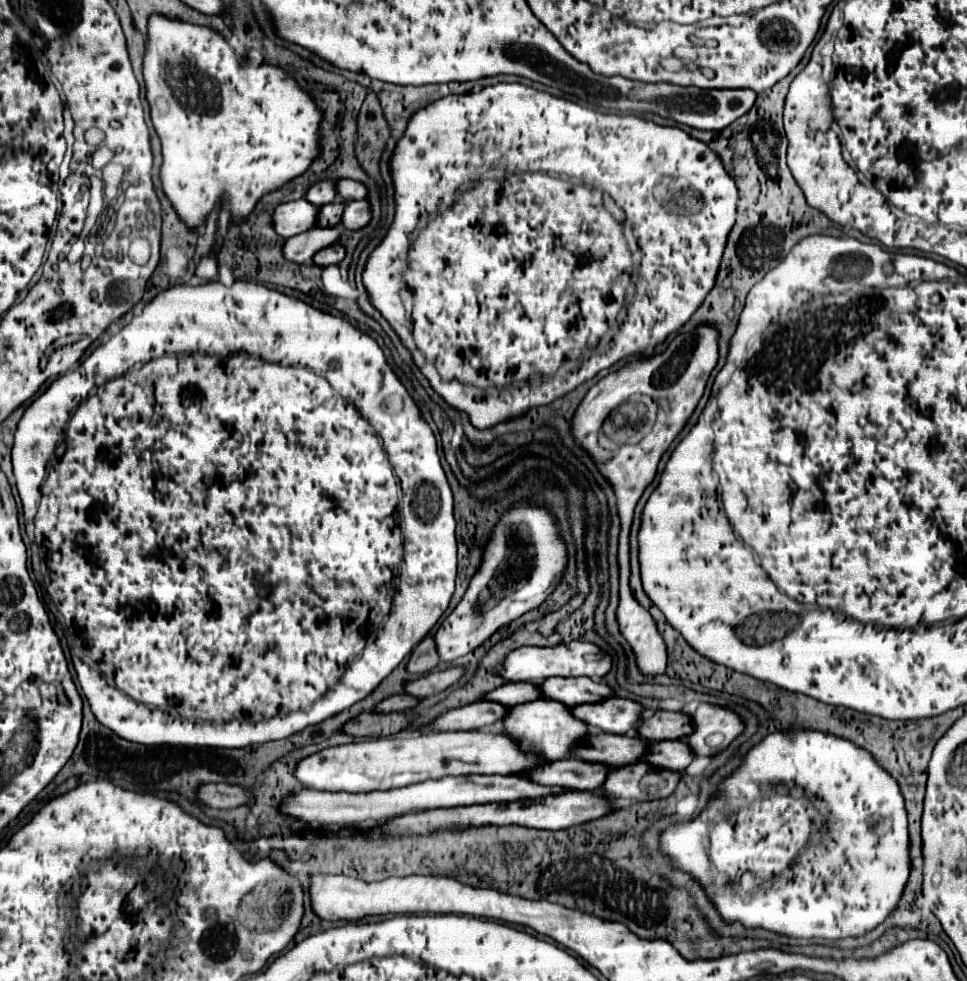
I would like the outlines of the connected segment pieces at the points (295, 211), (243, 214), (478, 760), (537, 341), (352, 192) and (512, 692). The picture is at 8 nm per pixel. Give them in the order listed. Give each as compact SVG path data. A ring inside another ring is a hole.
M306 199L282 203L274 209L274 231L288 239L298 233L304 233L316 225L318 207L310 205Z
M156 15L156 19L150 19L144 55L146 99L150 103L152 123L162 141L164 163L160 175L164 193L188 227L204 225L216 203L224 201L226 195L232 221L246 219L264 193L302 175L318 155L316 133L322 113L312 97L282 69L236 63L230 45L218 33L210 31L198 25L166 21L164 17L158 19Z
M452 731L452 733L430 733L408 739L372 739L350 745L338 745L322 749L298 763L294 775L304 787L320 791L348 791L368 793L378 789L396 789L422 783L428 779L440 779L446 775L510 775L522 769L536 767L544 761L530 757L518 749L518 745L504 733L482 733L482 731Z
M502 81L502 83L498 83L498 85L490 85L490 87L484 87L484 89L480 89L480 91L472 91L472 93L464 93L464 95L448 95L448 97L442 97L442 99L438 99L438 101L434 101L434 103L430 103L430 105L426 105L426 107L424 107L424 109L420 109L420 111L416 111L416 113L414 113L414 117L410 117L410 119L408 119L408 125L406 125L406 131L404 131L404 135L402 135L402 139L400 139L400 141L398 141L398 143L396 143L396 149L394 149L394 153L392 153L392 157L390 157L390 177L392 177L392 179L393 179L393 182L394 182L394 189L395 189L395 193L394 193L394 198L395 198L395 204L396 204L396 209L395 209L395 213L394 213L394 223L392 223L392 225L390 225L390 229L388 229L388 233L386 233L386 237L384 237L384 239L382 239L382 241L380 241L380 245L378 245L378 247L376 247L376 249L374 249L374 251L372 251L372 253L370 253L370 255L368 255L368 261L366 261L366 267L364 267L364 271L362 271L362 283L364 283L364 287L366 287L366 293L368 293L368 297L370 297L370 303L372 303L372 305L374 305L374 307L376 307L376 311L380 311L380 315L382 315L382 317L384 317L384 319L386 319L386 321L388 321L388 323L390 323L390 325L392 325L392 329L394 329L394 331L396 331L396 333L398 333L398 337L400 337L400 339L401 339L401 341L402 341L402 342L403 342L403 344L404 344L404 346L405 346L405 347L406 347L406 348L407 348L407 349L408 349L408 350L409 350L409 352L410 352L410 354L411 354L411 356L412 356L412 358L413 358L413 360L414 360L414 362L415 362L415 364L416 364L416 365L417 365L417 367L418 367L418 368L419 368L419 370L420 370L420 371L421 371L421 372L422 372L422 374L423 374L423 375L424 375L424 376L426 376L426 378L427 378L427 379L428 379L428 381L429 381L429 383L430 383L430 385L431 385L431 387L432 387L432 389L434 389L434 391L436 391L436 393L438 393L438 395L440 395L440 397L442 397L442 399L444 399L444 401L446 401L446 403L448 403L448 405L450 405L450 407L454 407L454 409L458 409L458 411L462 411L462 413L466 413L466 415L468 415L468 419L470 419L470 423L472 423L472 425L474 425L474 427L476 427L476 429L492 429L492 427L496 427L496 425L498 425L498 423L506 423L506 421L510 421L510 419L518 419L518 417L524 417L524 415L526 415L526 413L528 413L528 409L530 409L530 407L540 407L540 405L550 405L550 403L552 403L552 401L556 401L556 399L560 399L560 397L564 397L564 395L566 395L566 393L570 393L570 391L574 391L574 389L576 389L576 387L578 387L578 385L582 385L582 383L584 383L584 381L588 381L588 379L592 379L592 377L596 377L596 375L598 375L598 373L600 373L600 371L602 371L602 369L608 369L608 367L612 367L612 365L614 365L614 363L618 363L618 361L620 361L620 359L624 359L624 357L630 357L630 355L644 355L644 352L645 352L645 351L647 351L647 350L650 350L650 351L654 351L654 347L656 347L656 345L660 345L660 343L664 343L664 341L666 341L666 339L668 339L668 335L672 335L672 333L676 333L676 331L680 331L680 329L682 329L682 325L684 325L684 323L688 323L688 321L690 321L690 317L692 317L692 315L694 315L694 313L696 313L696 311L698 311L698 307L700 307L700 305L702 305L702 301L704 301L704 299L706 299L706 295L708 295L708 293L710 293L710 289L714 289L714 277L718 277L718 263L720 263L720 261L722 261L722 253L724 253L724 249L726 249L726 241L728 241L728 235L730 235L730 229L734 229L734 221L736 221L736 209L738 209L738 187L736 187L736 181L734 181L734 179L732 179L732 177L730 177L730 173L726 173L726 169L724 169L724 165L722 165L722 159L720 159L720 157L718 157L718 155L716 155L716 153L714 153L714 151L712 151L712 149L710 149L710 147L708 147L708 145L706 145L706 143L704 143L704 141L698 141L698 139L694 139L694 137L690 137L690 135L688 135L688 133L686 133L686 131L684 131L684 129L680 129L680 127L668 127L668 125L658 125L658 123L654 123L654 121L646 121L646 119L642 119L642 117L636 117L636 115L614 115L614 113L600 113L600 111L594 111L594 109L586 109L586 107L580 107L580 105L578 105L578 103L572 103L572 101L568 101L568 99L562 99L562 97L554 97L554 95L550 95L550 93L546 93L546 91L536 91L536 89L534 89L534 87L526 87L526 85L522 85L522 83L504 83L504 81ZM488 169L498 169L498 171L500 171L500 173L504 173L504 171L506 171L506 183L498 183L498 181L496 181L496 179L480 179L480 177L482 177L482 175L484 175L484 171L488 171ZM548 171L556 171L556 173L566 173L566 177L568 177L568 179L562 179L562 177L556 177L556 175L550 175L550 173L548 173ZM478 179L480 179L480 183L478 183L478 185L476 185L476 187L472 187L472 189L464 189L464 191L462 191L462 187L466 187L466 185L470 185L470 183L474 183L474 181L478 181ZM662 183L664 183L664 197L666 197L666 205L658 205L658 203L656 203L656 199L654 199L654 193L652 193L652 191L654 191L654 187L656 187L656 185L662 185ZM604 193L610 193L610 195L612 195L612 199L614 199L614 201L616 201L616 203L618 203L618 205L620 205L620 207L622 207L622 209L626 209L626 213L630 213L630 215L632 215L632 213L634 213L634 235L636 235L636 237L638 237L638 247L639 247L639 249L640 249L640 251L641 251L641 252L642 252L642 253L644 253L644 261L642 261L642 271L635 271L635 270L636 270L636 266L634 266L634 267L633 267L633 268L634 268L634 271L633 271L633 273L632 273L632 253L630 253L630 247L628 247L628 239L626 239L626 235L624 235L624 231L622 231L622 223L618 223L618 221L616 221L616 219L614 219L614 217L612 217L612 215L610 215L610 213L606 213L606 211L604 211L604 207L602 207L602 199L604 199ZM418 225L419 225L419 227L420 227L420 229L418 229L418 235L416 235L416 239L414 239L414 241L412 241L412 233L414 233L414 231L415 231L415 230L416 230L416 228L417 228L417 226L418 226ZM400 271L402 271L402 281L400 281L400 297L402 297L402 303L400 303L400 297L398 297L398 277L400 277ZM632 282L633 282L633 284L634 284L634 288L635 288L635 291L636 291L636 292L637 292L637 294L636 294L636 296L635 296L635 298L634 298L634 300L633 300L633 301L632 301L632 302L631 302L631 303L630 303L630 304L628 304L628 306L627 306L627 308L626 308L626 297L628 297L628 295L626 295L626 293L628 293L628 287L632 287ZM622 311L625 311L625 316L624 316L624 317L623 317L623 319L622 319L622 321L620 321L620 323L618 323L618 315L620 315L620 313L622 313ZM586 349L588 349L588 351L590 351L590 359L584 359L584 351L586 351ZM566 361L572 361L572 363L578 363L578 365L580 365L580 367L578 367L578 371L570 371L570 373L564 373L564 375L558 375L558 369L560 369L560 367L562 367L562 365L564 365L564 363L566 363ZM464 385L468 385L468 387L478 387L478 389L486 389L486 385L492 385L492 387L490 387L490 391L488 391L488 395L486 395L486 397L480 397L480 395L468 395L468 389L466 389L466 387L464 387Z
M338 179L338 197L344 199L344 201L364 199L366 197L366 187L358 181L352 181L352 179Z
M504 683L502 687L484 695L484 701L498 701L500 705L518 705L540 697L538 685L534 683Z

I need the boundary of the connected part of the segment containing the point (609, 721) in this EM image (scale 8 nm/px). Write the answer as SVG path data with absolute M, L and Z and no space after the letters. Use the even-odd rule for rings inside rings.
M608 697L606 701L598 701L594 705L578 705L572 709L572 715L578 717L578 721L584 721L588 727L598 727L606 733L628 733L638 725L642 713L642 705Z

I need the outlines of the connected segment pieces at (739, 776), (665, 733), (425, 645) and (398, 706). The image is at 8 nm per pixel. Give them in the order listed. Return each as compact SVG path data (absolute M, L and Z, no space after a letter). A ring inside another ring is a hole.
M782 729L782 731L774 731L774 733L766 735L758 745L754 745L746 753L746 757L742 759L740 769L734 771L730 777L726 777L718 785L718 793L720 795L716 799L712 799L698 817L694 817L690 821L672 823L672 825L668 825L662 831L662 835L660 835L660 853L664 857L668 857L668 861L670 861L670 865L674 869L684 871L694 881L698 881L713 904L718 897L724 897L724 901L726 901L726 893L724 891L710 891L714 881L718 881L720 877L724 877L730 883L734 883L742 893L752 895L748 905L742 907L744 913L736 915L736 921L742 923L746 929L756 929L758 927L758 929L766 929L766 931L772 931L772 933L778 933L778 935L794 937L794 939L818 937L818 939L838 941L838 939L846 939L846 937L864 937L866 933L874 931L880 923L884 923L890 917L892 909L898 907L898 901L902 897L902 889L906 889L906 881L910 879L910 869L912 869L912 861L910 861L910 835L908 835L908 813L906 813L906 807L904 807L902 791L898 791L898 781L886 769L882 769L882 765L878 765L878 761L874 761L870 751L854 745L852 741L840 739L836 735L824 735L820 731L810 731L810 729ZM820 833L828 833L830 841L822 843L816 849L810 849L810 845L816 843Z
M656 711L652 717L640 721L636 733L646 741L664 741L664 739L682 739L692 733L692 727L690 719L684 713Z
M426 637L426 639L420 641L418 647L414 647L414 651L412 651L410 659L408 659L406 671L408 671L408 673L424 675L424 673L432 671L438 663L440 663L440 659L438 659L438 655L436 655L434 641L432 641L432 637Z
M392 695L386 701L380 701L374 707L374 713L400 713L400 711L404 711L408 707L414 707L416 701L418 699L410 697L410 695Z

